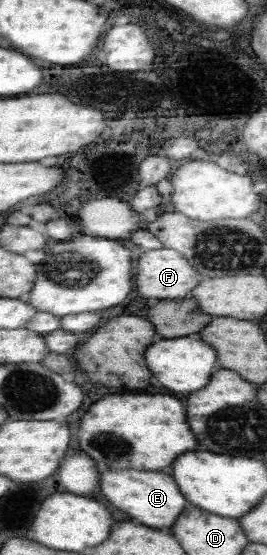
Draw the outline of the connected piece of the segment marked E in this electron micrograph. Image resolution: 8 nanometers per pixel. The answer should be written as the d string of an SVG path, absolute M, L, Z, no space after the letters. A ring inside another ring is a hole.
M108 470L100 474L100 488L112 506L126 512L130 518L142 522L144 526L152 526L152 528L172 528L172 524L188 504L184 494L178 490L174 478L162 472Z

